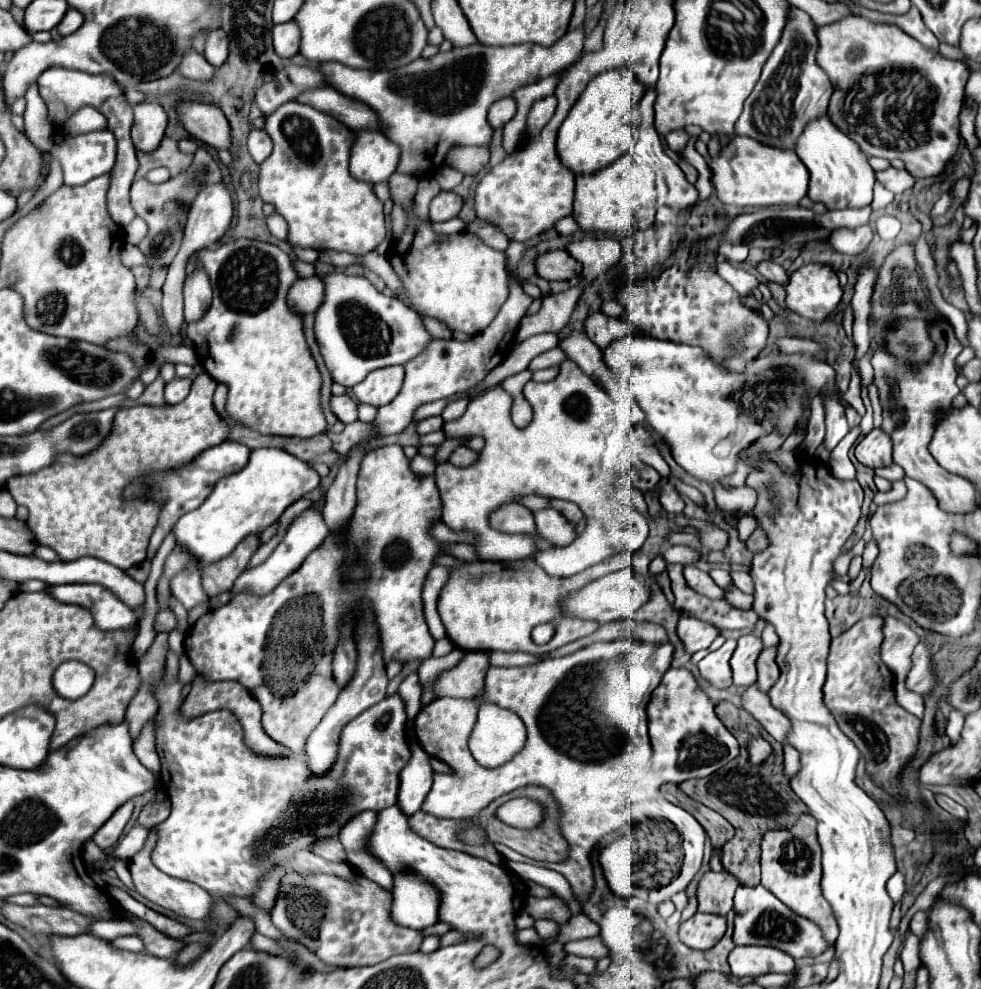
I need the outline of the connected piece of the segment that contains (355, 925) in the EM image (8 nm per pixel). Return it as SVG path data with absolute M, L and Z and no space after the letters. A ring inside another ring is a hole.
M288 873L282 879L280 895L270 917L284 935L300 941L326 965L364 967L398 953L414 953L422 943L420 931L392 925L390 903L392 893L362 875L348 883L332 875L302 877Z

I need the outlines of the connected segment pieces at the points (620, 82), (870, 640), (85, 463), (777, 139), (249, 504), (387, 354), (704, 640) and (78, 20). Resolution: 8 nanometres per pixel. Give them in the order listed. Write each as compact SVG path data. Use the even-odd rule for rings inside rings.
M618 67L594 77L560 125L556 141L560 161L564 161L572 173L596 173L596 169L604 169L604 165L612 165L612 161L628 153L630 147L636 145L640 97L644 97L644 85L638 83L628 67Z
M870 615L862 617L848 631L834 637L830 647L830 677L826 677L824 683L824 703L834 713L840 729L860 749L866 759L866 769L872 773L876 785L888 793L900 793L892 781L900 767L906 765L916 751L920 719L896 703L892 679L878 667L882 643L880 627L882 617Z
M202 373L194 379L190 395L178 405L134 405L130 409L120 409L114 415L112 429L100 443L100 449L80 457L62 453L52 465L32 475L16 475L8 479L6 487L14 501L30 511L26 525L32 529L32 533L36 533L36 539L42 545L52 547L62 561L92 555L124 571L144 561L148 541L154 533L158 513L164 503L146 497L124 499L122 493L138 479L182 469L188 465L188 461L192 461L192 457L200 455L208 447L220 445L226 439L228 425L212 407L216 385L218 383L208 373ZM108 525L114 527L114 539L100 539L102 531L110 529Z
M792 7L792 15L782 33L782 39L766 61L762 77L744 103L744 113L736 121L736 135L746 135L764 145L780 149L796 149L796 137L804 133L804 125L816 117L826 115L828 99L832 95L830 79L816 65L816 47L818 43L812 19L804 11Z
M254 449L248 465L230 477L220 479L206 501L180 517L174 525L176 543L182 545L200 565L220 561L230 555L234 547L250 533L262 533L268 525L280 519L280 515L300 497L308 495L320 485L320 475L310 463L284 453L284 449Z
M330 273L324 277L326 301L316 311L316 339L336 383L354 387L372 369L404 365L432 341L422 317L394 297L382 295L368 279Z
M684 615L678 621L678 637L682 639L688 653L696 653L710 647L710 643L718 637L718 629L692 615Z
M68 9L56 29L58 29L58 33L60 33L62 37L66 37L66 35L74 33L74 31L82 25L82 21L84 21L84 17L82 17L76 9Z

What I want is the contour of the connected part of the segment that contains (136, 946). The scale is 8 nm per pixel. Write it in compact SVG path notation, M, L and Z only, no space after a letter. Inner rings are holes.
M124 935L124 937L116 937L114 941L110 941L112 945L116 945L118 949L126 949L126 951L134 951L140 953L144 951L144 943L136 937L136 935Z

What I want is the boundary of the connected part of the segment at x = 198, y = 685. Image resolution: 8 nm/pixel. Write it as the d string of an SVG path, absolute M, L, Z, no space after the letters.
M196 677L192 681L192 689L186 697L186 701L182 703L182 717L186 721L190 721L192 717L198 717L198 715L204 715L204 713L210 713L212 709L228 709L236 715L236 719L240 721L242 729L244 729L244 741L248 745L250 751L254 751L256 755L264 755L264 757L288 757L292 755L292 751L284 749L284 745L280 745L278 741L272 741L266 733L264 733L264 727L262 727L262 709L260 709L260 703L248 693L248 689L244 689L238 681L224 681L224 683L206 683L204 679Z

